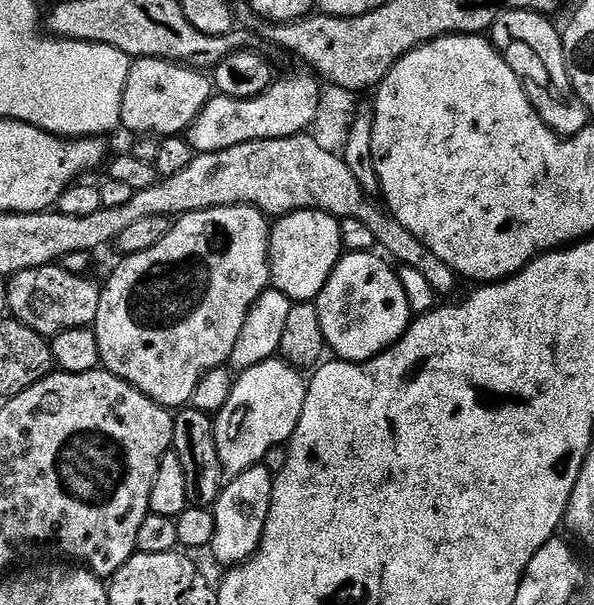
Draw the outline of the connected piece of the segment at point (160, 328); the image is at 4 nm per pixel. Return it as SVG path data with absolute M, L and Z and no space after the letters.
M212 206L206 210L196 210L190 214L180 215L177 222L166 229L165 234L158 240L153 247L140 251L138 254L132 254L129 257L122 257L118 266L114 268L113 275L101 286L101 295L99 296L99 306L95 312L95 318L92 324L93 336L98 344L98 352L101 357L100 365L109 373L129 382L139 392L146 394L153 402L158 402L160 406L166 408L185 408L190 405L193 393L197 390L197 385L201 382L201 377L208 370L213 370L216 366L225 366L229 361L229 353L235 344L239 334L239 328L242 327L245 314L249 306L258 295L267 288L267 245L270 223L266 215L253 206Z

